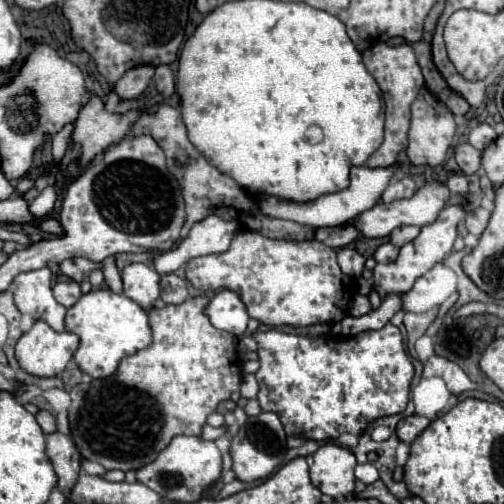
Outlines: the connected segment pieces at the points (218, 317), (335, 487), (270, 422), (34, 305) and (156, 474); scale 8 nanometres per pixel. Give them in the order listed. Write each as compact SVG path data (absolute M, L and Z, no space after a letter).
M233 290L217 292L211 298L205 312L209 314L209 320L213 322L213 326L217 326L219 330L231 332L235 336L241 336L247 330L247 322L249 322L247 306L241 300L241 296Z
M337 444L319 446L309 468L311 482L327 496L347 496L355 488L355 466L357 462L351 450Z
M261 412L259 416L255 416L255 442L253 442L253 426L239 428L237 436L231 440L229 454L233 458L235 476L243 482L255 482L255 480L261 480L261 478L267 478L269 474L273 474L279 468L279 464L287 452L285 440L287 440L287 436L285 436L285 430L283 430L277 414Z
M41 268L35 272L19 274L13 280L13 294L15 304L21 312L31 314L35 320L47 322L53 330L63 332L65 330L65 314L67 308L63 308L51 292L51 270Z
M177 436L173 438L173 442L149 464L145 464L143 468L137 470L137 480L145 486L149 486L151 490L157 490L157 494L161 494L165 500L175 500L175 502L195 502L199 498L199 488L203 494L203 488L209 486L211 482L215 482L221 474L221 452L217 450L217 446L213 442L207 442L199 436Z

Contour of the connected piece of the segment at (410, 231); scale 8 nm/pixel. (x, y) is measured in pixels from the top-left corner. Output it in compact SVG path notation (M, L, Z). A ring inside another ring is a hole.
M401 226L401 228L393 230L393 234L391 234L391 244L395 244L395 246L407 244L407 242L411 242L411 240L419 234L419 230L421 230L421 228L417 228L417 226Z

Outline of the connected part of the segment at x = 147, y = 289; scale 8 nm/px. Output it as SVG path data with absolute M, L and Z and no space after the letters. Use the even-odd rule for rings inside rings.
M129 264L121 272L125 296L135 300L141 308L149 308L159 298L159 274L147 264Z

